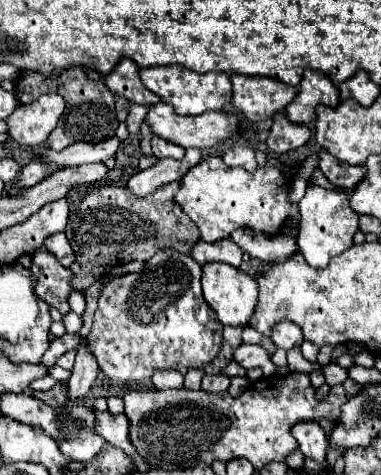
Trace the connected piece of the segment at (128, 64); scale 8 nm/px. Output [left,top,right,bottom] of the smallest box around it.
[104,59,160,105]

